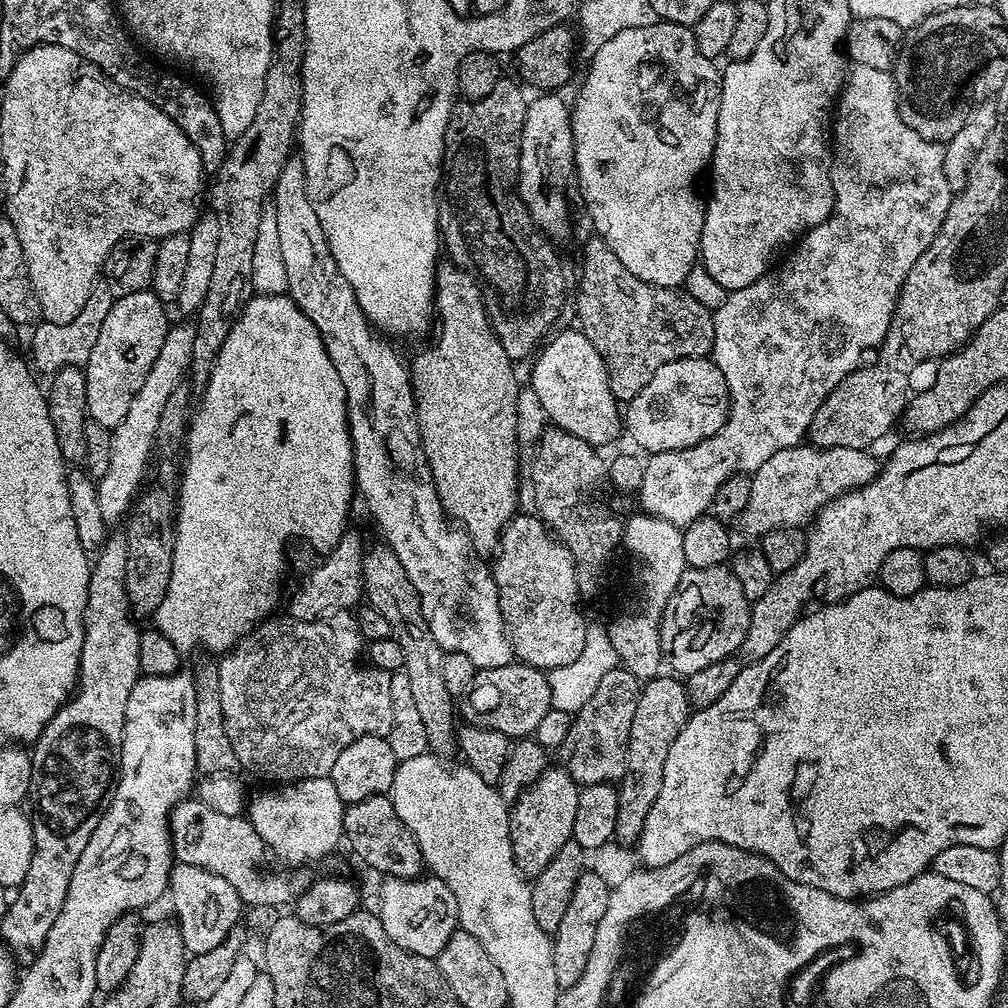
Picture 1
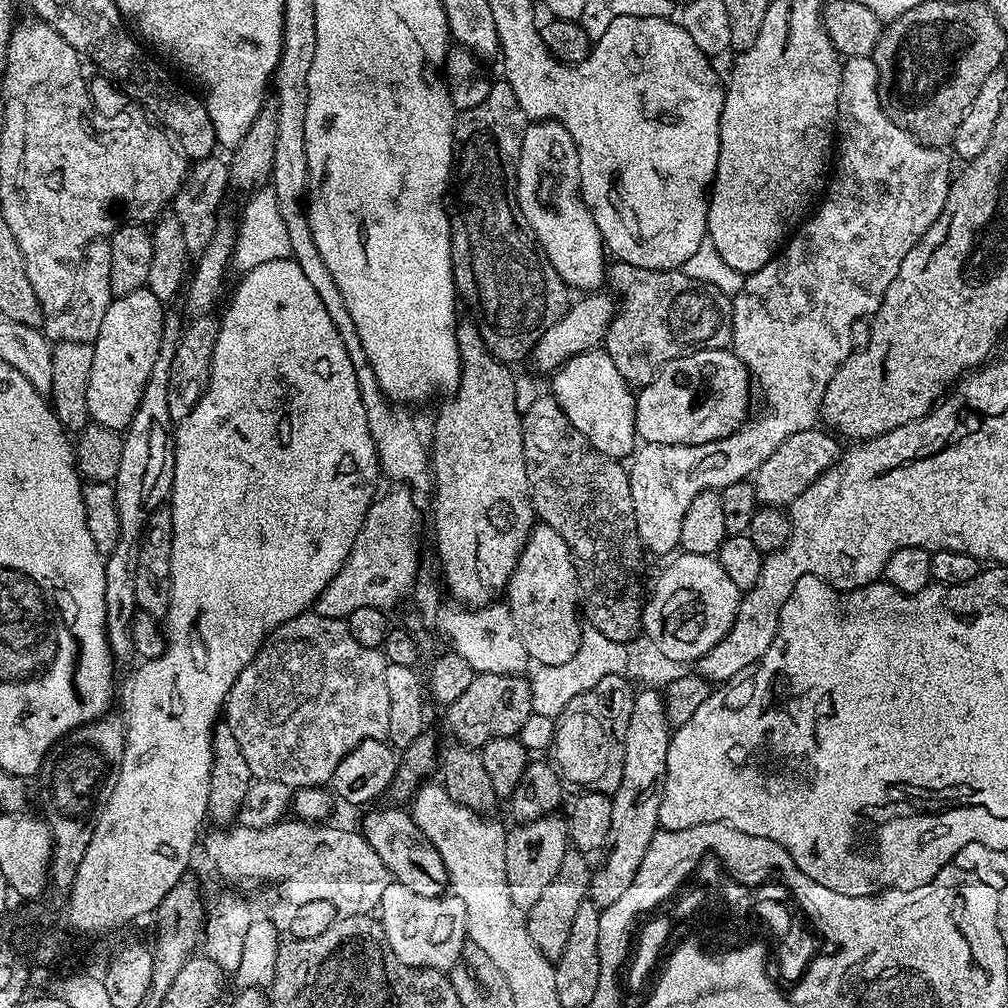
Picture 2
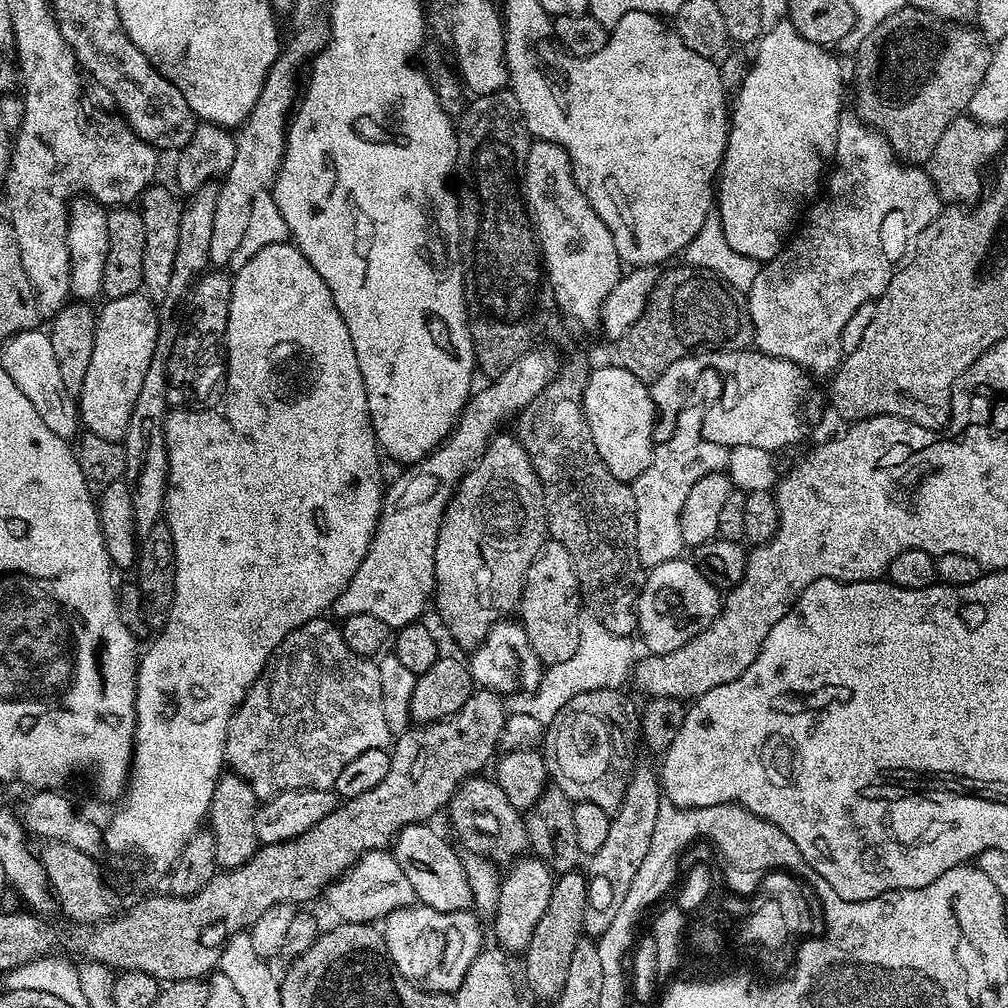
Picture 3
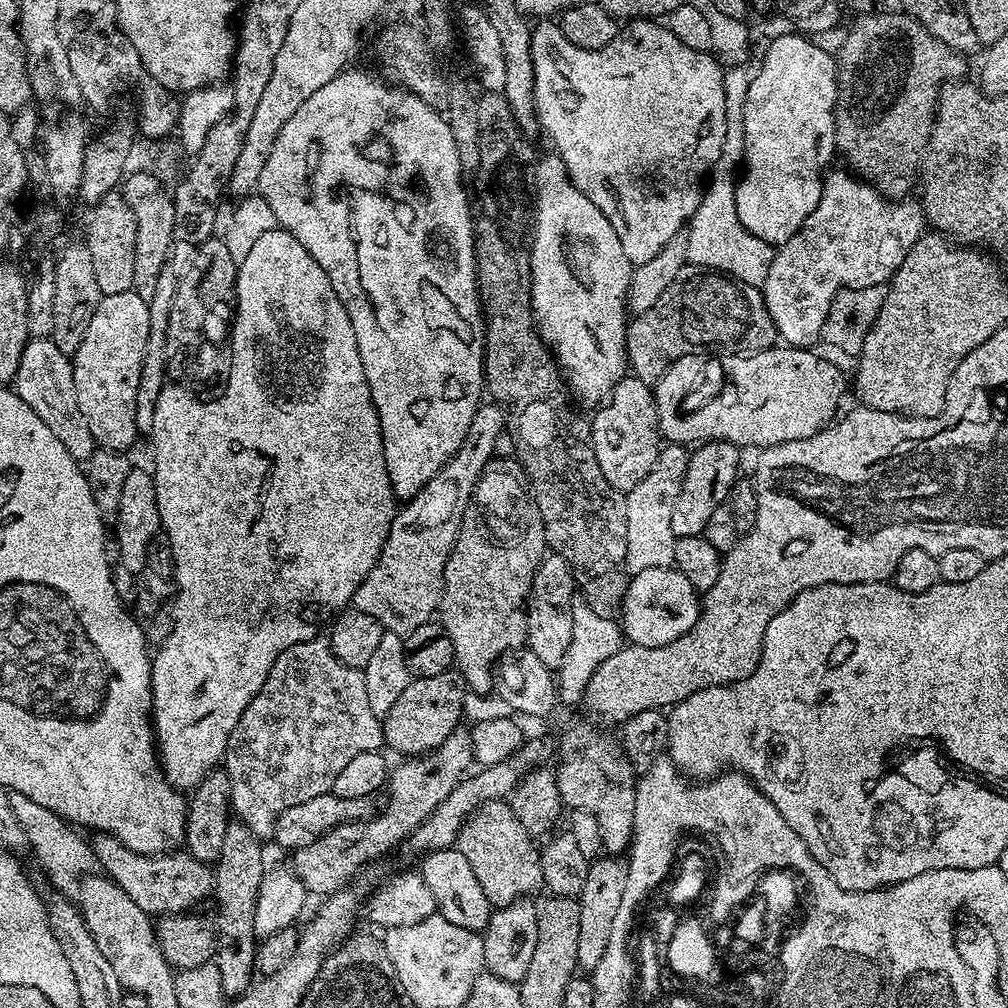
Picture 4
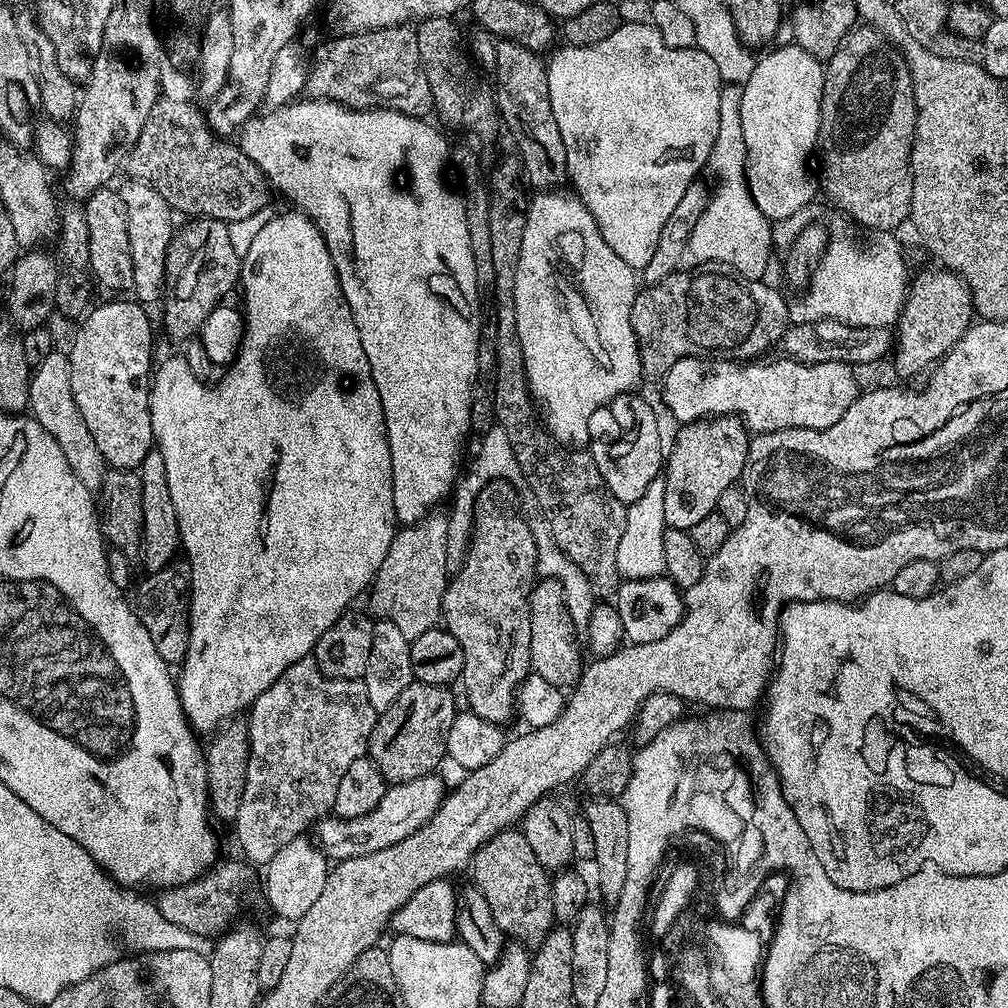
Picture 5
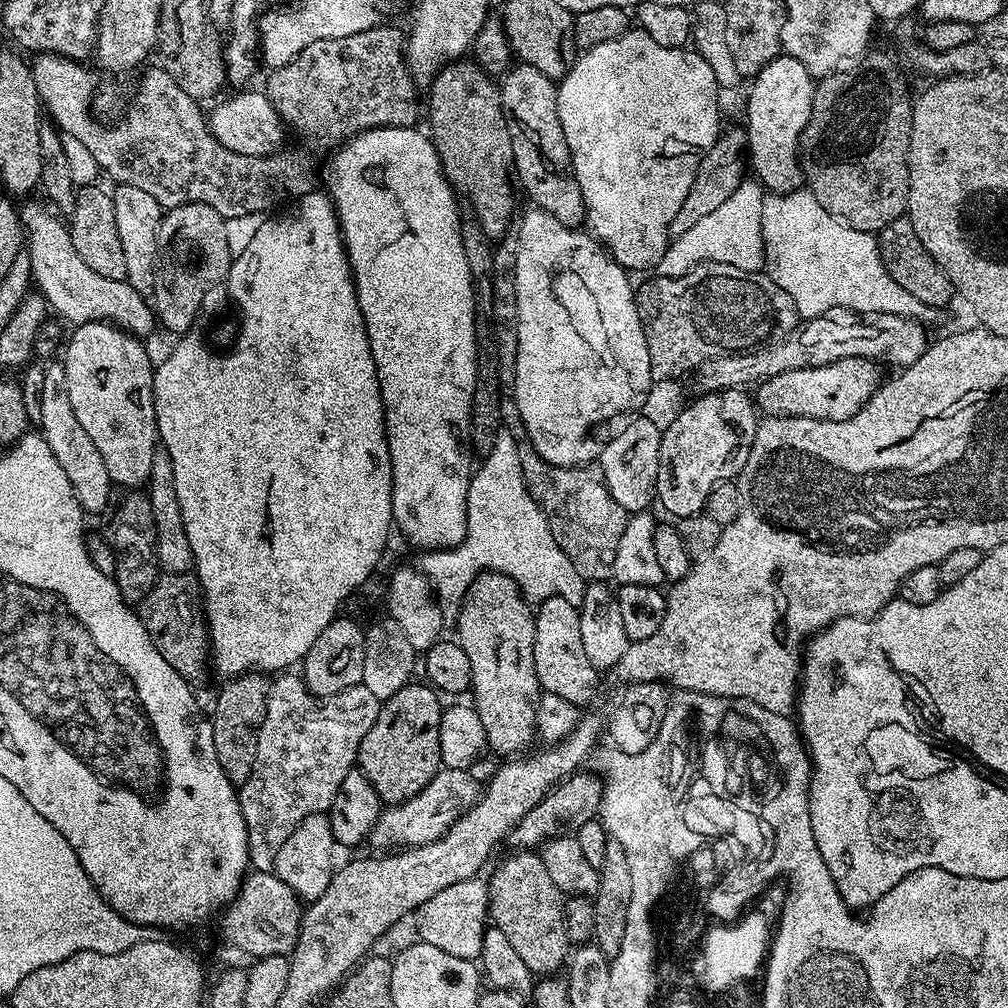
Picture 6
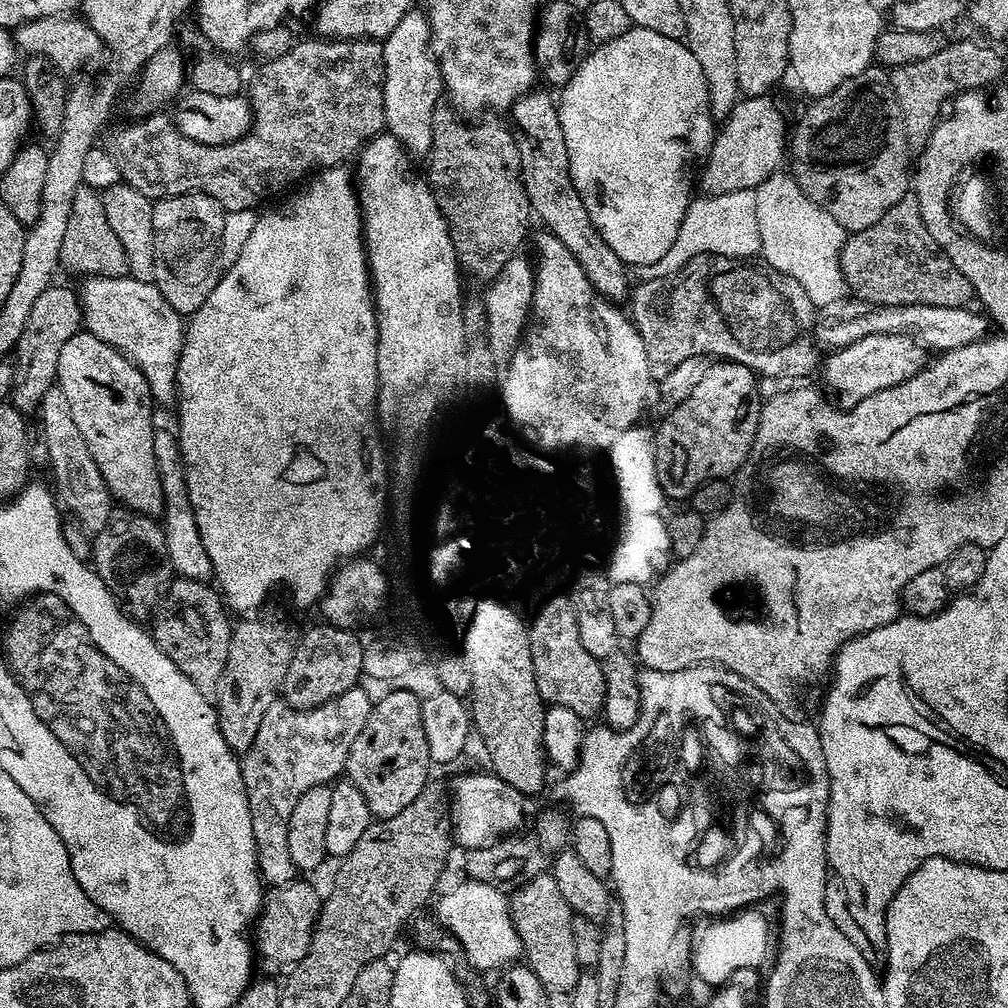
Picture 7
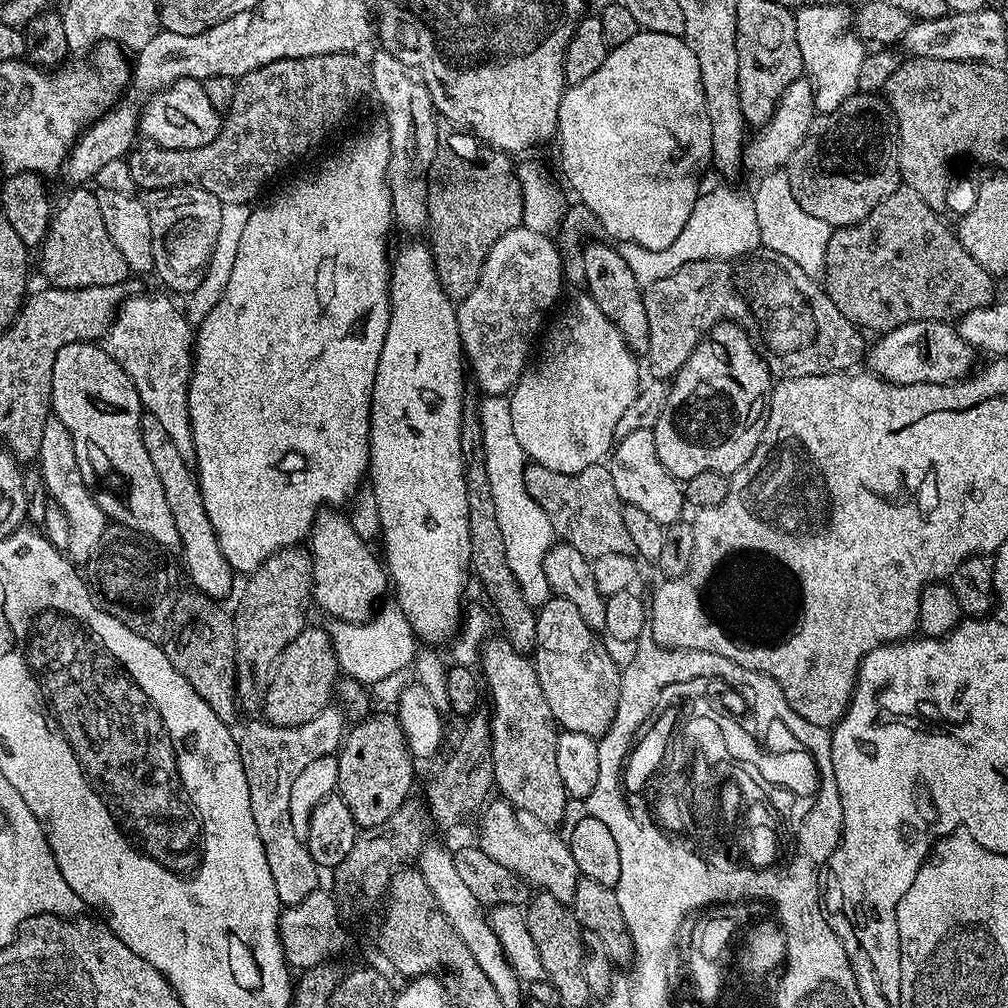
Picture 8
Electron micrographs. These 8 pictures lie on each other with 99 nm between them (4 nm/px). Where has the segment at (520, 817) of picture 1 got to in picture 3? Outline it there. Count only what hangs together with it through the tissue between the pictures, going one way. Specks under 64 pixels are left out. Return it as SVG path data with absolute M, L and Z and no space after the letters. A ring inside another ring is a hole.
M535 854L519 857L508 870L508 874L504 874L500 881L498 902L491 917L492 932L505 953L523 954L530 946L530 938L534 938L534 926L538 926L538 918L542 918L542 913L546 911L546 906L550 902L554 873Z

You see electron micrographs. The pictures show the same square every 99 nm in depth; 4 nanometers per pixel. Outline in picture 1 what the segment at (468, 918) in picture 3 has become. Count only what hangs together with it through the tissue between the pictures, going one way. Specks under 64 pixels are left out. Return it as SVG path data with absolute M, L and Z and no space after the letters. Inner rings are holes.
M433 875L417 879L385 877L378 892L378 915L382 930L390 934L390 942L402 946L410 954L439 956L442 946L458 931L460 919L454 894L446 882Z

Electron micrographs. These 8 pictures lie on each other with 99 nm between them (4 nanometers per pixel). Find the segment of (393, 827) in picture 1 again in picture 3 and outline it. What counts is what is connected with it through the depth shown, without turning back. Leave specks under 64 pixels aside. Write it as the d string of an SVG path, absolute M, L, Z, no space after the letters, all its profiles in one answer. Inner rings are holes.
M428 822L406 826L396 835L391 845L392 857L398 862L398 866L402 866L402 874L410 878L413 897L419 903L443 912L463 912L471 909L473 891L470 890L470 878L466 878L464 856L451 839L448 841L442 833L435 832L432 826Z

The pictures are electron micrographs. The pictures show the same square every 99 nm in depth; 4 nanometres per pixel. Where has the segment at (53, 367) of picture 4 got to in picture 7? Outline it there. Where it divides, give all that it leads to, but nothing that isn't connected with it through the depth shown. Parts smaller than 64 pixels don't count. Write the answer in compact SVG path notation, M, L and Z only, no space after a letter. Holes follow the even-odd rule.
M59 386L46 390L38 409L39 416L40 428L44 431L44 448L48 451L49 462L52 463L51 483L59 503L72 511L69 512L71 519L82 522L89 534L102 531L112 517L112 493L90 454L90 446L86 446L86 438L82 438L82 433L70 414L70 402L66 402L66 394L62 394Z

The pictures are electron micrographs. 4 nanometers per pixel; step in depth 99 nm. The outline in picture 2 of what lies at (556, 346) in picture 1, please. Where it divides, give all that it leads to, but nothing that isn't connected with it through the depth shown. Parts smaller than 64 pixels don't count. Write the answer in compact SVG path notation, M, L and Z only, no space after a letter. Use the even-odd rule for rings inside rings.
M593 350L572 356L561 368L556 369L551 380L552 389L550 392L558 402L558 406L564 411L566 418L570 418L573 426L580 429L581 434L591 442L595 449L603 449L604 454L619 461L623 461L635 453L638 447L638 437L636 435L634 388L633 385L626 382L626 378L622 378L622 374L618 374L618 366L614 366L608 352Z

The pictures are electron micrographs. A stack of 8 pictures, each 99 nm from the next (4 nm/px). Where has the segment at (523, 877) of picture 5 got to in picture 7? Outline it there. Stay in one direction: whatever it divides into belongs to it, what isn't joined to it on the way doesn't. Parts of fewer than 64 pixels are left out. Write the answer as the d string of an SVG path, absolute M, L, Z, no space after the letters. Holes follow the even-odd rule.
M551 874L535 876L510 896L512 921L524 947L523 959L545 989L571 992L578 982L582 969L574 955L573 910L558 891L558 882Z

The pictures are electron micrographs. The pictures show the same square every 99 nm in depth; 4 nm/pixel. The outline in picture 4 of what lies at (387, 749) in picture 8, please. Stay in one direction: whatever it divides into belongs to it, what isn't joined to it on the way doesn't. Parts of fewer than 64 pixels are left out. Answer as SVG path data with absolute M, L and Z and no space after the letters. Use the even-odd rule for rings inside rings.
M455 670L430 674L430 678L418 676L409 679L398 702L394 702L394 706L390 706L390 710L382 717L385 745L401 752L399 755L404 758L422 756L442 746L442 742L446 742L446 738L450 738L450 734L461 727L465 691L465 682Z

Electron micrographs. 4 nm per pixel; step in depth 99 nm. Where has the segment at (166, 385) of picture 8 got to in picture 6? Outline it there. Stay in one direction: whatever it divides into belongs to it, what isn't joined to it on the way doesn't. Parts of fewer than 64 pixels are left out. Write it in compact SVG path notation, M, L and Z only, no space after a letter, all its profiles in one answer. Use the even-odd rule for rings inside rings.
M36 198L25 199L18 211L26 233L26 255L30 258L32 278L40 295L48 301L49 309L69 320L72 326L102 320L137 338L148 338L158 321L153 305L144 301L147 300L145 293L134 290L127 280L102 278L102 274L90 270L90 266L82 262L78 250L74 250L69 225L65 221L63 224L59 220L61 217L47 203L39 204L32 199Z

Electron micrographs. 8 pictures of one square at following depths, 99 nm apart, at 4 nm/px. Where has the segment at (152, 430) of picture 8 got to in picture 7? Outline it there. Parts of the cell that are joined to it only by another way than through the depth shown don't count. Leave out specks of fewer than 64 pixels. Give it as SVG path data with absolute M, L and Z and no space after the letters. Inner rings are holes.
M157 427L154 431L154 458L158 462L158 474L162 482L164 495L164 514L162 527L166 538L166 550L170 554L173 573L177 577L185 576L191 580L205 582L213 579L210 556L202 546L202 538L198 534L198 522L194 522L194 510L190 506L190 494L186 490L186 474L184 460L180 457L180 441L175 431Z

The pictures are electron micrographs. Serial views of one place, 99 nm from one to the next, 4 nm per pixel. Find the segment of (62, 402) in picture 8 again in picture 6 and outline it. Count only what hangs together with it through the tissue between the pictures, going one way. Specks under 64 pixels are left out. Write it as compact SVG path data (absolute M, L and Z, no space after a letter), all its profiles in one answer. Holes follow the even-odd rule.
M95 320L89 324L75 325L71 331L72 337L69 338L62 357L66 370L66 390L70 394L70 406L74 406L74 414L78 417L82 430L86 430L94 446L98 446L98 454L102 454L102 462L106 462L106 470L110 474L113 485L120 487L121 484L124 490L143 489L150 478L150 466L158 450L156 415L152 397L154 360L148 357L143 339L133 336L130 332L122 331L114 324Z

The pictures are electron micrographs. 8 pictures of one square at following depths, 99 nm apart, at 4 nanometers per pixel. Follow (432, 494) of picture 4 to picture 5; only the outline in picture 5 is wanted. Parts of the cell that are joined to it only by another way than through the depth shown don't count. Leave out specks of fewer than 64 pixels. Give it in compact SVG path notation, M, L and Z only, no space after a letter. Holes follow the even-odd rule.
M433 510L417 524L401 527L390 542L390 550L386 550L386 558L382 558L382 566L378 566L378 574L370 585L375 615L394 622L409 642L418 638L418 634L426 634L426 630L437 627L442 620L440 607L450 579L446 554L448 519L445 513Z

